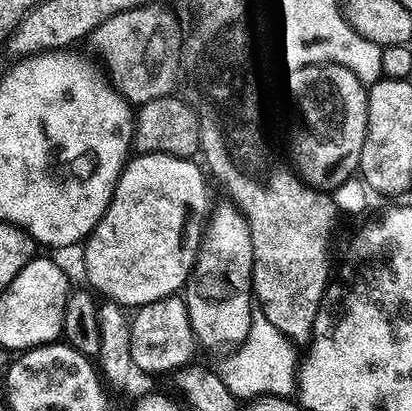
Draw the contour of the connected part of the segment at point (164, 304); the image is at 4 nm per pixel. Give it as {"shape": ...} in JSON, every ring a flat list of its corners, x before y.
{"shape":[[172,294,154,303,139,306,135,313,130,321,130,355,139,372,166,375,193,360,192,355,198,342,191,327,186,300,181,294]]}

